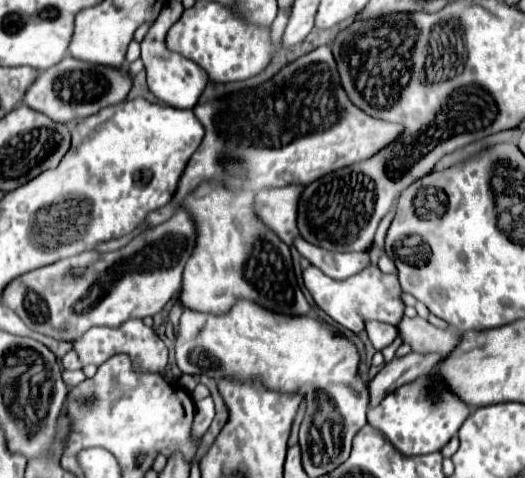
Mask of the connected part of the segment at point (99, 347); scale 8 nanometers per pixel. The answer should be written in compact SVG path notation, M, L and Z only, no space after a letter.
M130 319L130 321L122 323L120 327L92 327L82 337L72 341L72 349L78 353L78 359L80 359L82 367L86 367L90 363L92 365L102 365L112 355L126 353L126 355L130 355L136 369L162 373L164 367L166 367L166 361L168 361L168 349L164 345L164 341L150 327L146 327L142 323L142 319Z

